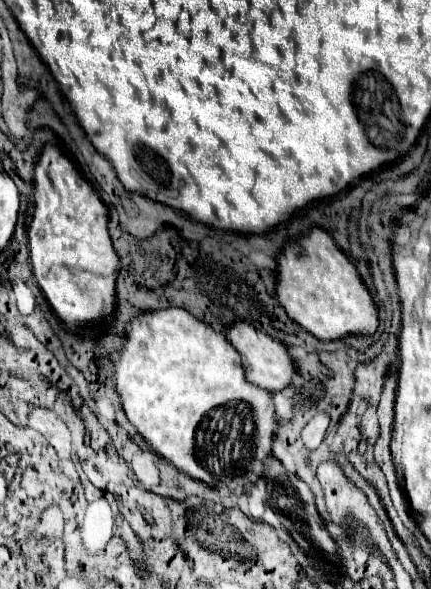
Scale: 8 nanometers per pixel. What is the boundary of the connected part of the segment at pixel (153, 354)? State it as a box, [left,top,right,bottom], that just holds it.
[111,309,275,493]

